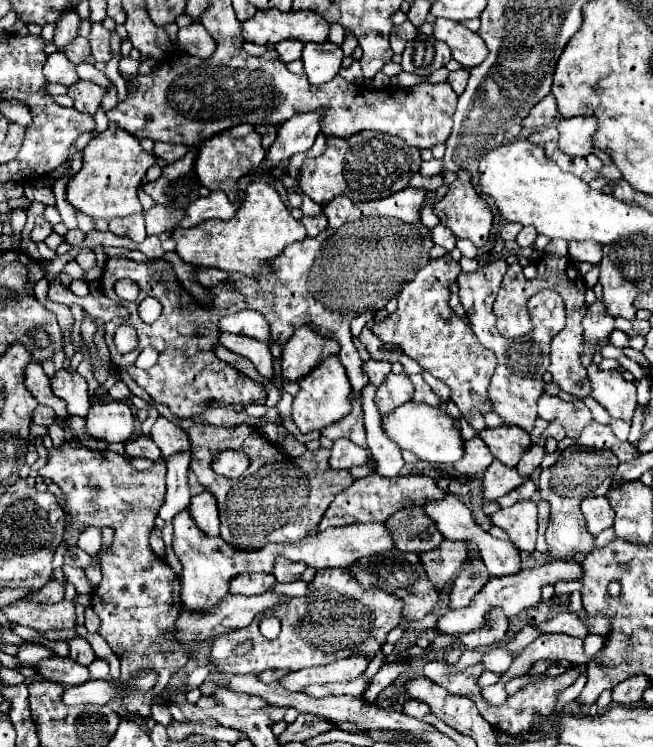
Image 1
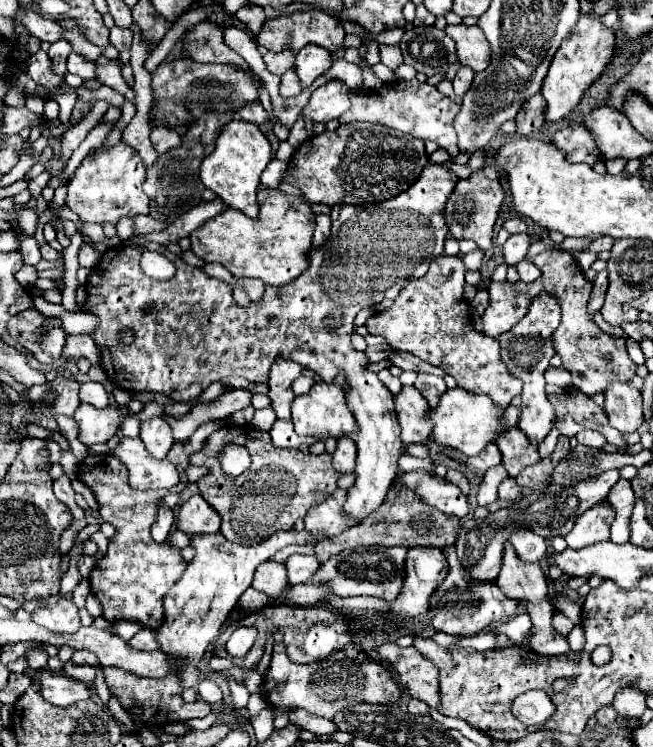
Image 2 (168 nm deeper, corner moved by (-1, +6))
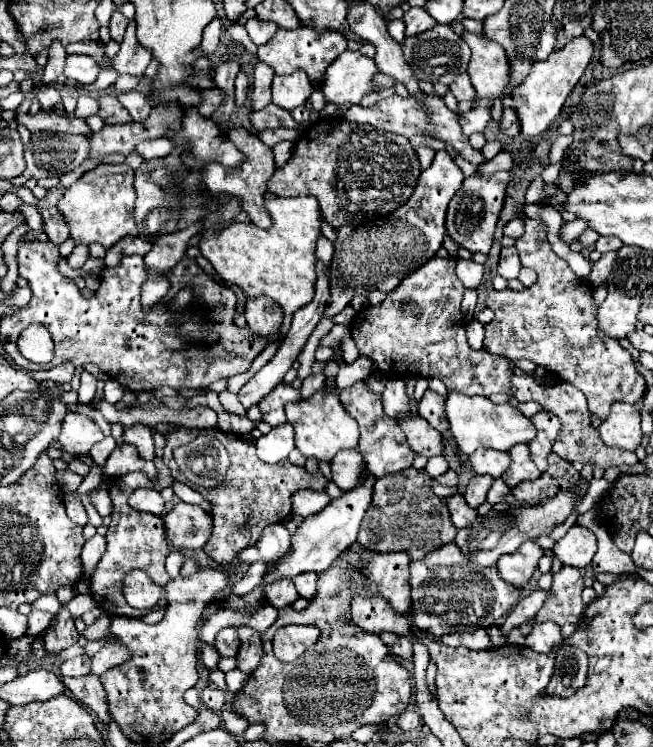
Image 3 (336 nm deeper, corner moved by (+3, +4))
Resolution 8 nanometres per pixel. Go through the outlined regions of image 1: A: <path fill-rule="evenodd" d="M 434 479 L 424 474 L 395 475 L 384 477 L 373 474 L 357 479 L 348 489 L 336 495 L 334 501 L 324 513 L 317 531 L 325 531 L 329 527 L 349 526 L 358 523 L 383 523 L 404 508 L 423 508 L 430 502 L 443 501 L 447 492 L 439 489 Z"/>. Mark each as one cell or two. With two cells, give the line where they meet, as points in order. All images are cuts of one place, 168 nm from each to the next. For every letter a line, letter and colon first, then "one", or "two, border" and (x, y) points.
A: one

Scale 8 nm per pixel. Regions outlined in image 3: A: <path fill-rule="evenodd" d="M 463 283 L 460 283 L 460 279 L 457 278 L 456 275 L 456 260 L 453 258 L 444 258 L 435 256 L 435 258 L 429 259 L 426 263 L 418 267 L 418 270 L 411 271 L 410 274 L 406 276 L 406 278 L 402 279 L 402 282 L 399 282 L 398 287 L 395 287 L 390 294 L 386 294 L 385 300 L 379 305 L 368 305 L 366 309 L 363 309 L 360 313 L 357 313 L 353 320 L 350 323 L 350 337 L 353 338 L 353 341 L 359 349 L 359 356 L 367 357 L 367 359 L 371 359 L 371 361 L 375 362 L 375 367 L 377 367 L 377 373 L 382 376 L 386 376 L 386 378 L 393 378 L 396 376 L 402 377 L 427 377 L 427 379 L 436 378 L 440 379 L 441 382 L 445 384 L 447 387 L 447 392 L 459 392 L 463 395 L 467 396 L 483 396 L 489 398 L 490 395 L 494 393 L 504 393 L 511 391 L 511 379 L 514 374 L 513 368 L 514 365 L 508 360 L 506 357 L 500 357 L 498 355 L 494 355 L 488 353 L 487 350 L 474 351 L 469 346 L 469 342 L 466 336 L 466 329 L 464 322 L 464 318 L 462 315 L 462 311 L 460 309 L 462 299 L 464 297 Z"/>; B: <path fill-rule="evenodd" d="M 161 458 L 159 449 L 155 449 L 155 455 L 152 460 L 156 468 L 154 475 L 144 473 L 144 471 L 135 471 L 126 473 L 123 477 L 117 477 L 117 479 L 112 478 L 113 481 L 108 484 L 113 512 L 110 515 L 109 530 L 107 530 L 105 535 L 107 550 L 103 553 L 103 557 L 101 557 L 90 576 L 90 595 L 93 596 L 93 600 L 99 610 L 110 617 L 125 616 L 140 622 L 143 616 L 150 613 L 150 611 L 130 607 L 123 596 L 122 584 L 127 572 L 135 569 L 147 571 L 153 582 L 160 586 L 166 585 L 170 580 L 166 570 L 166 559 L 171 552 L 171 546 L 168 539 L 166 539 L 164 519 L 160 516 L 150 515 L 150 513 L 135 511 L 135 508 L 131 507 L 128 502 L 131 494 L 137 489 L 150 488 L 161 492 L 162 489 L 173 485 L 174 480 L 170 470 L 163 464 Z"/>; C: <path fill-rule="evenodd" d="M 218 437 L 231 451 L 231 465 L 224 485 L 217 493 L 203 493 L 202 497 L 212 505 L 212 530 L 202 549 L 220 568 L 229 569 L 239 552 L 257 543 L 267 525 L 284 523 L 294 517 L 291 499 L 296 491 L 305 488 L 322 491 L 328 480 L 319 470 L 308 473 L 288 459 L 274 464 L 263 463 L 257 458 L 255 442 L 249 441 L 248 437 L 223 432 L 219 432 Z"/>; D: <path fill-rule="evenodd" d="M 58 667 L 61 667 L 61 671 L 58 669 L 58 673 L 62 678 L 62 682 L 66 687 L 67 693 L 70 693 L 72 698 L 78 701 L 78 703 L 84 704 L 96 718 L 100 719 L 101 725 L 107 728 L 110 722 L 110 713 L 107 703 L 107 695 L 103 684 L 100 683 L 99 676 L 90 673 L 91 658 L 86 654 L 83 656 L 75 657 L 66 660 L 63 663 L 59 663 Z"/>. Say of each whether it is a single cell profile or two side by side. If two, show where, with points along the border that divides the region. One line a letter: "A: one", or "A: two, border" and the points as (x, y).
A: one
B: one
C: one
D: two, border (89, 672), (80, 676), (61, 677)

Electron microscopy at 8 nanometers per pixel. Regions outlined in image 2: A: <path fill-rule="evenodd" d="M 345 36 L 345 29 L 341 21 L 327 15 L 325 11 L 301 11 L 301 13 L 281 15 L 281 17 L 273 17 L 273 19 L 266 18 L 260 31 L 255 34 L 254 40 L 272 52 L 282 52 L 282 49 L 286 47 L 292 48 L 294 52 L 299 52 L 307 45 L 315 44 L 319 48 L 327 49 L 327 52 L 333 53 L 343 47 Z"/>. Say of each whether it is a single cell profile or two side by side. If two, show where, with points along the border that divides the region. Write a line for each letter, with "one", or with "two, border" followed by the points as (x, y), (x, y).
A: one

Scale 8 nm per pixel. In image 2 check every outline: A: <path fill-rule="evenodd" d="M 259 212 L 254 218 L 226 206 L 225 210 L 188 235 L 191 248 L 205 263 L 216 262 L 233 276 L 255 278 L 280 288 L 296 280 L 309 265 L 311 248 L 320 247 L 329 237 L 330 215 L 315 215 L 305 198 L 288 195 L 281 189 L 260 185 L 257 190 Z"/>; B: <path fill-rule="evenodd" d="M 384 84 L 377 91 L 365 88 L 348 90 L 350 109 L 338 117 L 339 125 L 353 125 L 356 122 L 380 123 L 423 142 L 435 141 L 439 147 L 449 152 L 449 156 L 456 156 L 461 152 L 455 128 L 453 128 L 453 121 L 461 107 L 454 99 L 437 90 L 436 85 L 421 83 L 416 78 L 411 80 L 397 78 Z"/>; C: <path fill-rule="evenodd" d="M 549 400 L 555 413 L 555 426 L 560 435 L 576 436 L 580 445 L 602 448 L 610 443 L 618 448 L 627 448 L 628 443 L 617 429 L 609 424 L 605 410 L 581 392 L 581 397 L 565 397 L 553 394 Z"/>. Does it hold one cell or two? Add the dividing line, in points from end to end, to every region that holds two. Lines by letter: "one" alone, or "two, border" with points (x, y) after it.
A: two, border (316, 215), (311, 237), (312, 247)
B: one
C: two, border (575, 435), (579, 431), (591, 429), (598, 431), (606, 442)

